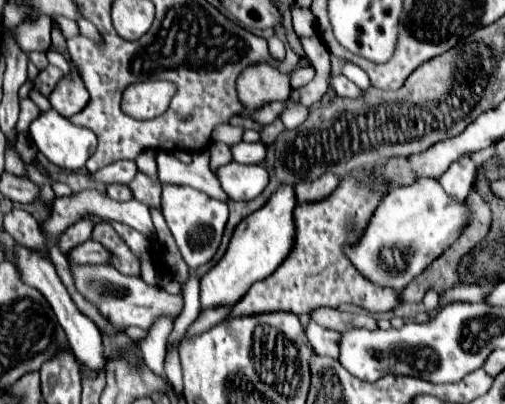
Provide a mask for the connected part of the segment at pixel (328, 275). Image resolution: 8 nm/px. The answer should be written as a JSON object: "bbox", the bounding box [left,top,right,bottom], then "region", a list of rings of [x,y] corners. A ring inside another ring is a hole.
{"bbox":[229,175,399,317],"region":[[[347,175],[331,193],[331,197],[317,203],[297,205],[293,211],[295,245],[291,253],[287,255],[283,265],[275,269],[275,273],[251,285],[247,295],[231,307],[229,317],[249,317],[273,311],[303,315],[319,307],[337,309],[341,303],[363,307],[369,313],[395,309],[399,305],[399,293],[367,281],[341,251],[343,243],[355,243],[359,239],[377,203],[381,201],[381,193],[383,189],[369,183],[363,175]]]}

